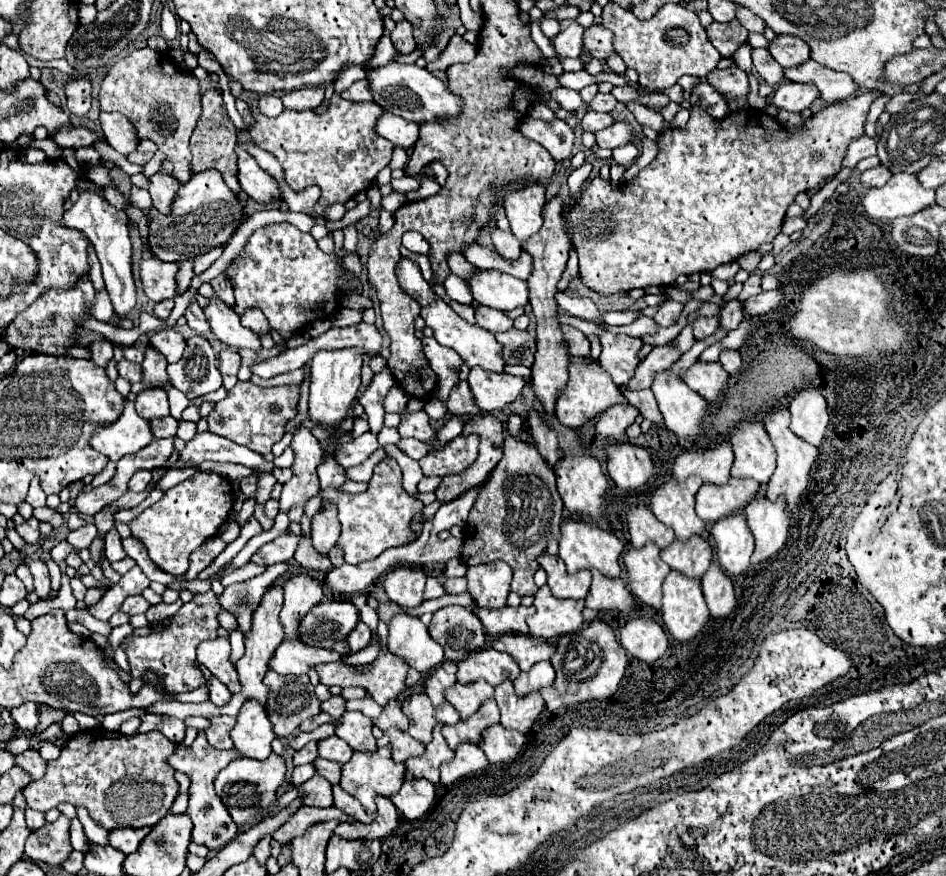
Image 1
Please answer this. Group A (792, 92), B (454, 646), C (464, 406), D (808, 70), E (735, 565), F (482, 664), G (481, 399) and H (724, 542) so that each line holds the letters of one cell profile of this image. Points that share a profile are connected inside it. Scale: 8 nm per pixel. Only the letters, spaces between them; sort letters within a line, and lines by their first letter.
A
B
C
D
E H
F
G

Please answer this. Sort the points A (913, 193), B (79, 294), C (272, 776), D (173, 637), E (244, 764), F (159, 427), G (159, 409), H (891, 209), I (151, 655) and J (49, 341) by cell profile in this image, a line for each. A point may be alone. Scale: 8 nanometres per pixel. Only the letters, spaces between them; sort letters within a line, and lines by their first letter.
A H
B J
C E
D I
F
G

